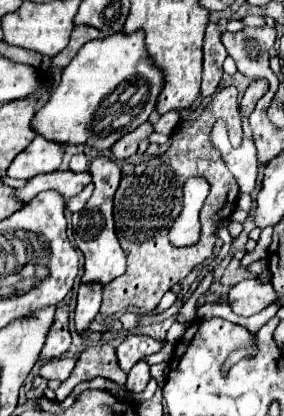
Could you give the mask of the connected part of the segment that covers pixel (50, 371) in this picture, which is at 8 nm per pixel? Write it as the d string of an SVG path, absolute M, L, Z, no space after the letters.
M56 357L56 359L50 359L42 365L40 369L40 375L44 379L60 379L60 381L66 381L74 369L74 363L76 359L68 359L68 357Z

